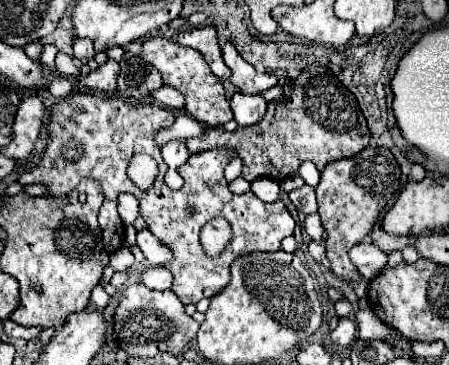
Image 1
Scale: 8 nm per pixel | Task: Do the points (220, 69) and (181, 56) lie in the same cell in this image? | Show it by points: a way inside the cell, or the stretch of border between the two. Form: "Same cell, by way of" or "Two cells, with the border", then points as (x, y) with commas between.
Two cells, with the border (175, 38), (179, 45), (192, 47), (199, 51), (209, 64), (213, 75), (216, 75), (222, 81)

